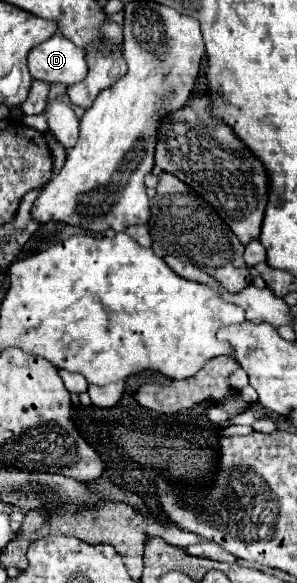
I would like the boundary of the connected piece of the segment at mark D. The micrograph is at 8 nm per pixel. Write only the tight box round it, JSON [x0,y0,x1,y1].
[29,34,87,84]

